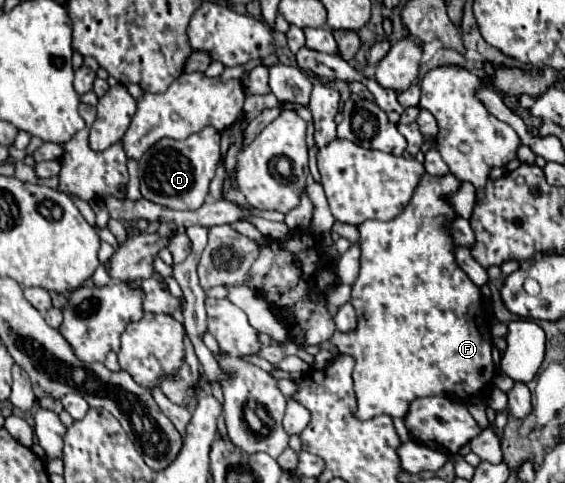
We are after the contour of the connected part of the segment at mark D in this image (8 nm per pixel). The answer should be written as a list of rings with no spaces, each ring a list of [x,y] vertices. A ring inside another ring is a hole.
[[[207,126],[181,142],[173,138],[161,138],[139,160],[139,182],[143,198],[171,210],[197,210],[205,202],[209,182],[213,180],[217,162],[221,158],[219,142],[221,134],[213,126]]]

